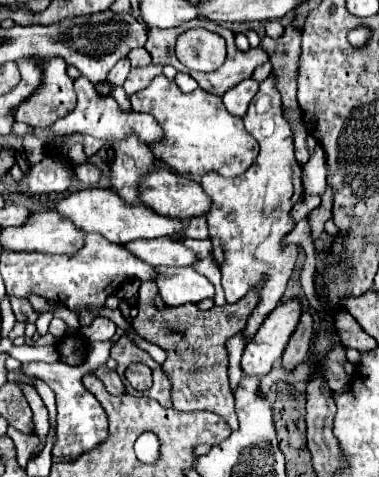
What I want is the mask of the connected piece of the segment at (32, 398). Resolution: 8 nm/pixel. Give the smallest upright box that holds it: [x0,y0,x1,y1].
[17,382,49,444]

